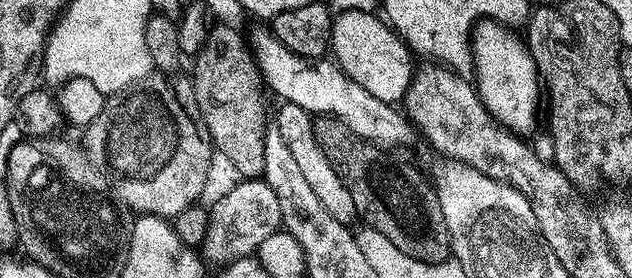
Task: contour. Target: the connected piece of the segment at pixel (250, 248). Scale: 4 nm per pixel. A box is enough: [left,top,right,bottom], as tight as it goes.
[202,179,282,262]

